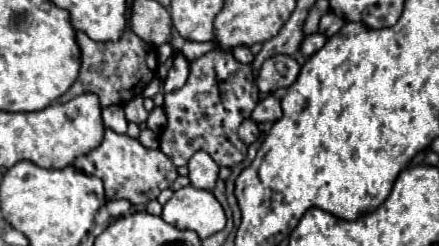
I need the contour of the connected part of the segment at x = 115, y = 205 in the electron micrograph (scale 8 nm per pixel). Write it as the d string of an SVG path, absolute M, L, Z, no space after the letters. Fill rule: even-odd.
M120 199L120 201L110 201L110 203L108 203L108 211L110 211L112 217L126 215L130 209L132 209L132 203L130 203L130 201L124 201L124 199Z

